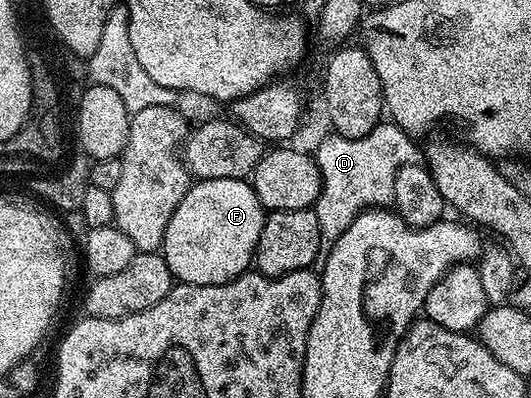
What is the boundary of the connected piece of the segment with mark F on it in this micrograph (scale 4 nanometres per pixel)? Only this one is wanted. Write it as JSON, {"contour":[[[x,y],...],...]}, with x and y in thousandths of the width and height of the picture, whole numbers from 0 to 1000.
{"contour":[[[409,447],[362,460],[326,528],[303,641],[324,696],[347,714],[422,714],[475,671],[499,525],[465,452]]]}

